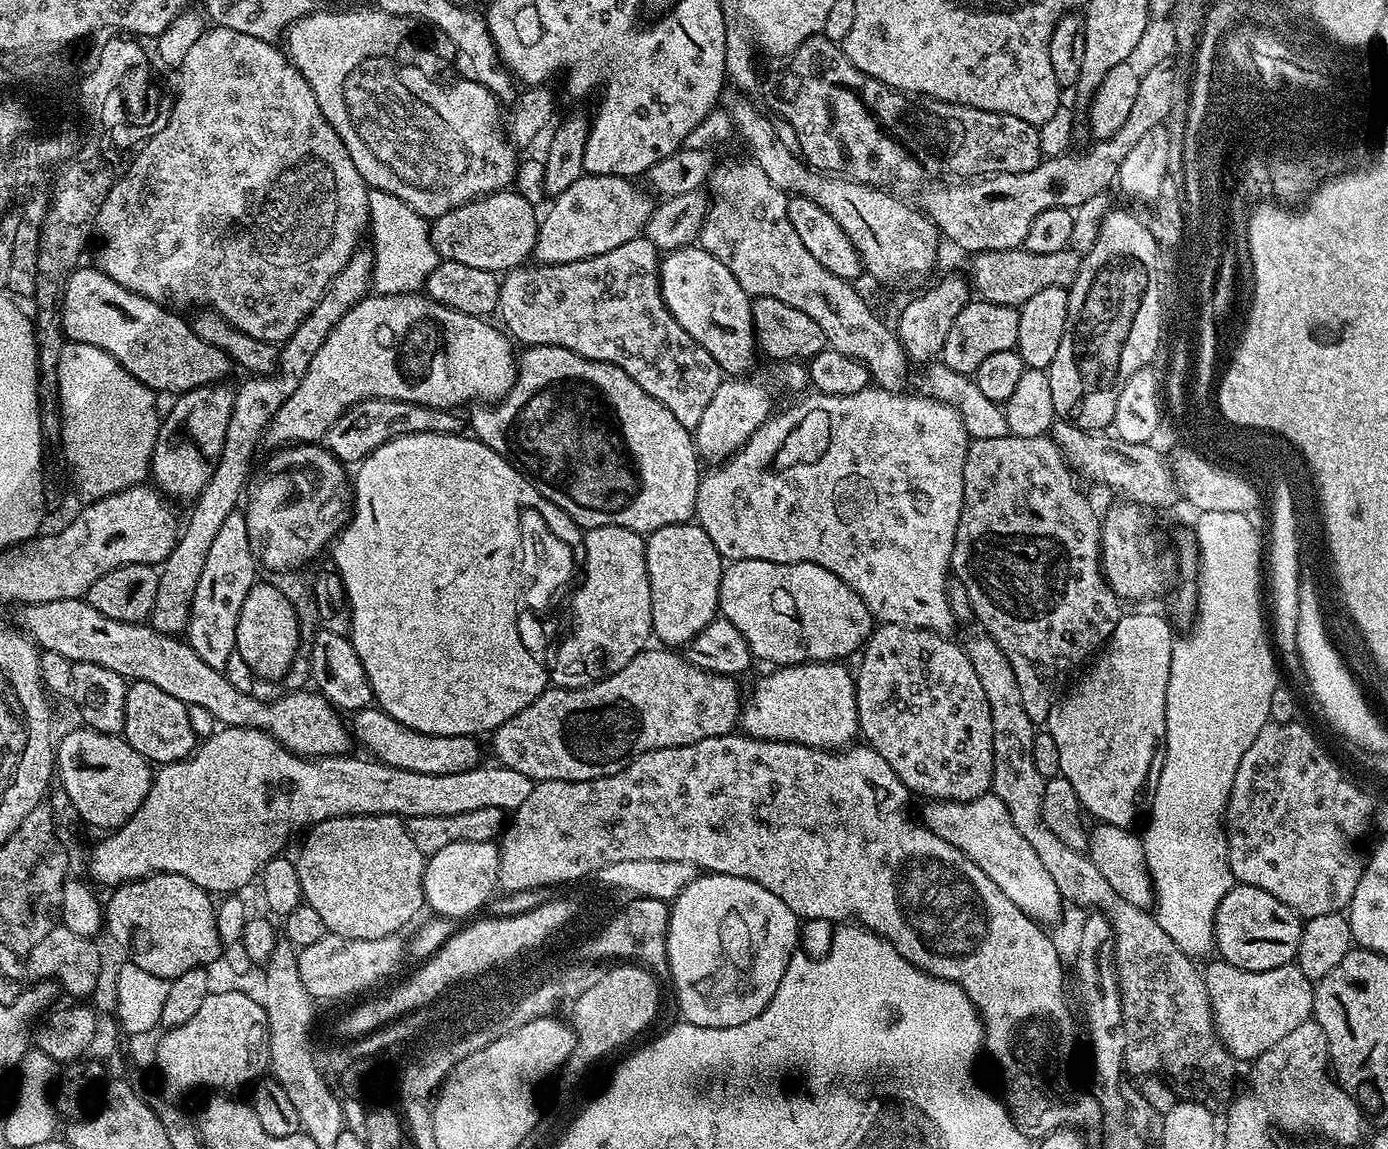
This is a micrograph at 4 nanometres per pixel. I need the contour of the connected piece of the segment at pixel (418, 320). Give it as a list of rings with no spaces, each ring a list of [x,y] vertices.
[[[419,291],[394,293],[389,296],[377,294],[365,296],[363,300],[360,300],[342,317],[338,322],[338,326],[334,326],[334,330],[328,335],[326,342],[322,342],[322,346],[318,348],[318,354],[314,354],[314,358],[310,362],[310,370],[306,370],[306,374],[298,382],[298,390],[294,390],[294,394],[290,394],[290,398],[286,398],[286,402],[282,402],[282,410],[278,410],[278,414],[274,414],[268,431],[264,434],[263,443],[265,445],[269,444],[269,449],[275,450],[289,444],[315,444],[323,441],[328,435],[330,426],[334,426],[334,422],[347,408],[370,398],[386,398],[387,400],[428,404],[432,408],[446,408],[449,410],[459,409],[461,407],[459,404],[469,403],[468,405],[471,405],[473,402],[499,402],[503,400],[504,395],[511,390],[516,381],[518,356],[515,351],[512,353],[513,341],[499,327],[496,329],[494,325],[488,323],[492,322],[479,316],[462,314],[450,306],[431,300],[427,294],[421,294]]]

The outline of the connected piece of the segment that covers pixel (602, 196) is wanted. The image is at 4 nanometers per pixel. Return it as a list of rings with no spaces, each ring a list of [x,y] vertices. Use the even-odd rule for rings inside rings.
[[[580,176],[578,182],[551,201],[545,216],[543,213],[536,235],[535,259],[540,264],[578,262],[637,239],[652,217],[654,196],[647,187],[636,184],[639,183],[635,179],[626,176]]]

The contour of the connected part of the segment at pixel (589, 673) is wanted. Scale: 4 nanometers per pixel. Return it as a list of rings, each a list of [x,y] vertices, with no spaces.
[[[598,526],[587,529],[582,536],[584,548],[584,585],[572,600],[576,615],[576,629],[556,656],[556,669],[551,669],[550,680],[557,688],[585,688],[610,674],[622,670],[630,658],[643,652],[653,635],[652,607],[650,606],[650,578],[646,566],[645,537],[622,526]]]

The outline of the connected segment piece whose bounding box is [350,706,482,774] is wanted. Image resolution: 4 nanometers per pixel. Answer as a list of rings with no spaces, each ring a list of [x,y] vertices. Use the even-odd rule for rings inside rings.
[[[378,706],[357,711],[351,717],[350,728],[355,739],[369,748],[375,759],[398,770],[414,770],[418,774],[462,774],[481,767],[480,743],[475,736],[439,736],[402,726]]]

